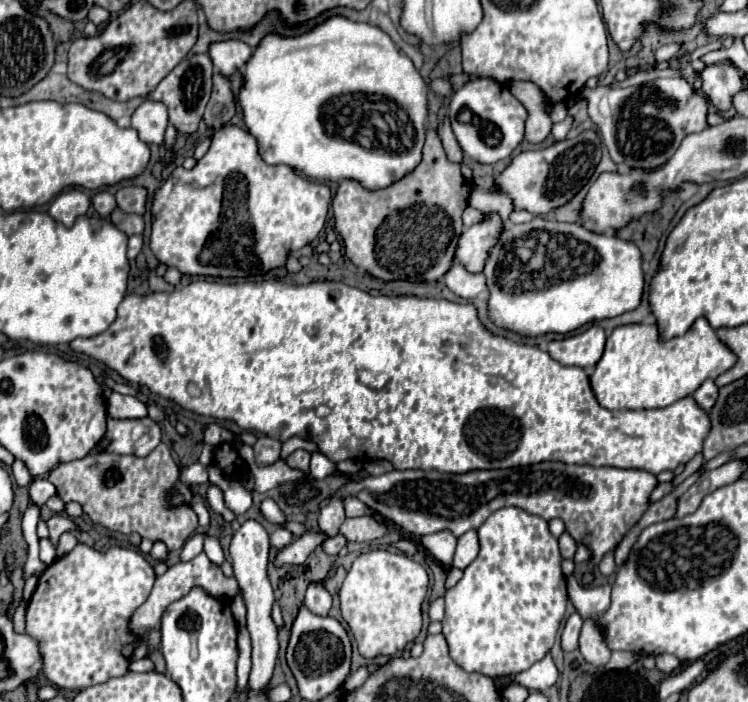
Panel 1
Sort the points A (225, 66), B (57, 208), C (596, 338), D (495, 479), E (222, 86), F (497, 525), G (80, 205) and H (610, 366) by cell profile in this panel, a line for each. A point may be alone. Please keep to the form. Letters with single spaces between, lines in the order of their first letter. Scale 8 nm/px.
A
B G
C
D
E
F
H

